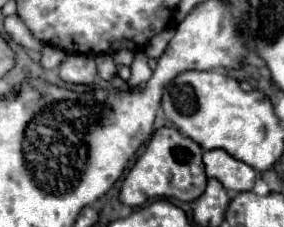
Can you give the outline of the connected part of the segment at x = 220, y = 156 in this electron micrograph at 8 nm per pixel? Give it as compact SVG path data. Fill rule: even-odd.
M224 149L204 151L204 165L206 165L206 175L216 177L228 191L240 193L240 191L252 191L254 187L256 171L250 165L236 161Z

